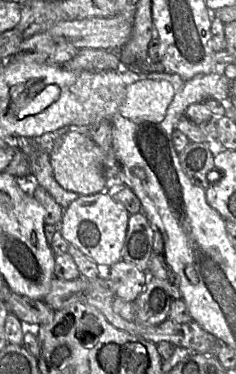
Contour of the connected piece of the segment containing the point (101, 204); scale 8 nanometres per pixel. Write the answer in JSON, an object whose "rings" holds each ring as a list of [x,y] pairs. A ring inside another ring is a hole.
{"rings":[[[107,192],[80,195],[63,213],[60,231],[63,237],[102,268],[109,268],[122,259],[130,213]]]}

